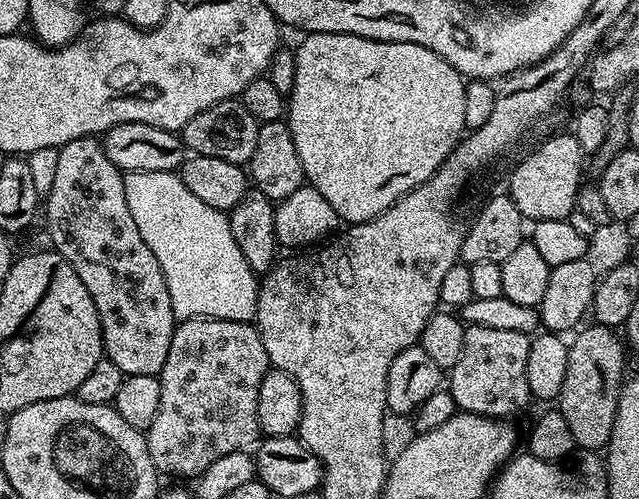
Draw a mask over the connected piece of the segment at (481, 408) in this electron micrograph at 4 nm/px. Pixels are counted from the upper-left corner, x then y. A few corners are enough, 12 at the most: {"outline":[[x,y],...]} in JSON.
{"outline":[[466,326],[448,372],[459,411],[509,419],[532,402],[531,335]]}

